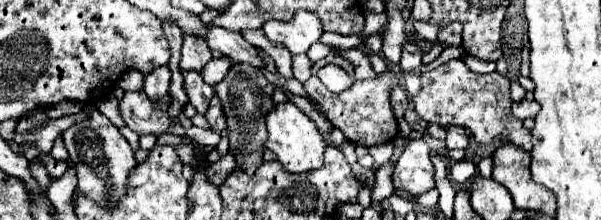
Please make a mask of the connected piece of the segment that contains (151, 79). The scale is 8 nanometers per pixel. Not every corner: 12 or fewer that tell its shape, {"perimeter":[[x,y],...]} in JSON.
{"perimeter":[[168,66],[152,70],[144,78],[148,98],[160,100],[168,94]]}

